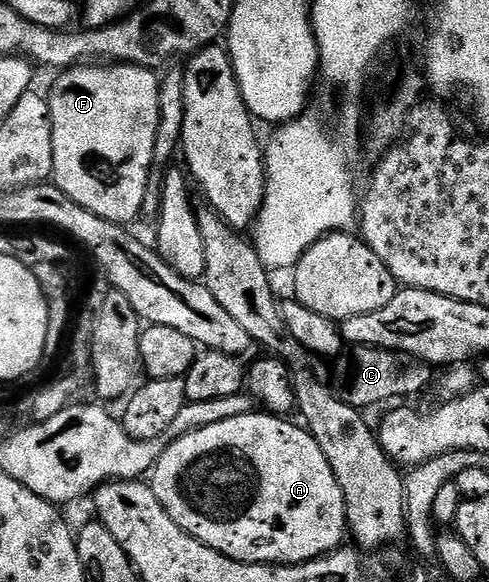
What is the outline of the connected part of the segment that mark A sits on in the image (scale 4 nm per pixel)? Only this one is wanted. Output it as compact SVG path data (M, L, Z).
M256 411L249 415L237 415L237 419L213 423L213 427L201 427L201 431L189 431L189 435L177 439L177 443L170 445L165 455L161 455L149 474L149 484L169 519L173 519L173 523L177 523L181 531L205 543L213 551L232 557L234 561L245 561L249 565L300 565L335 552L344 544L343 536L346 538L349 533L345 499L341 495L341 487L337 487L337 479L333 479L333 467L329 467L329 459L325 459L321 447L317 447L317 439L313 439L313 435L302 424L294 425L291 419L283 415Z

